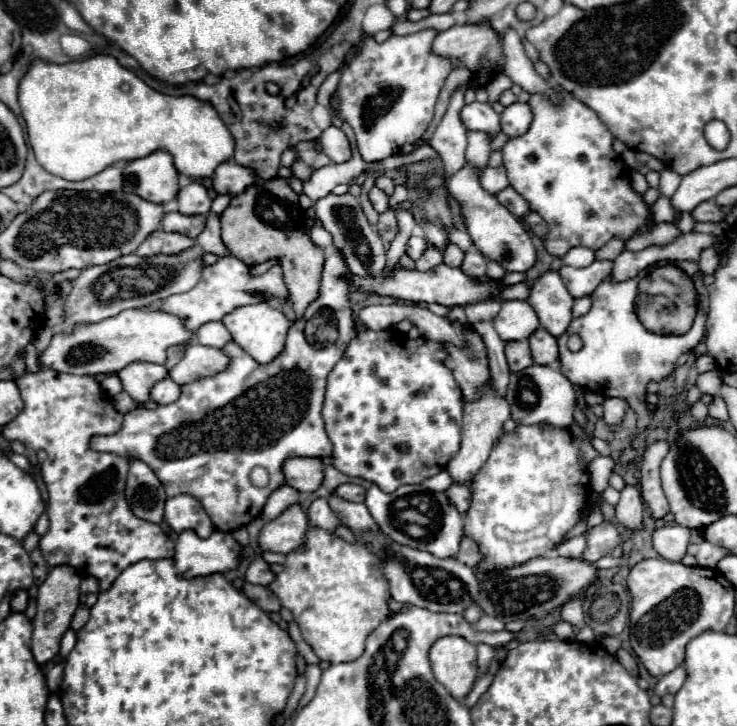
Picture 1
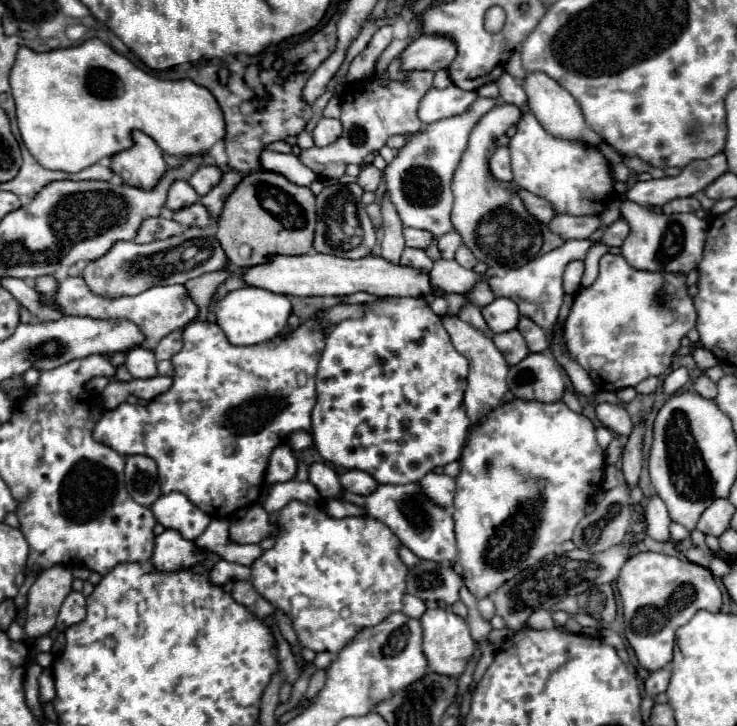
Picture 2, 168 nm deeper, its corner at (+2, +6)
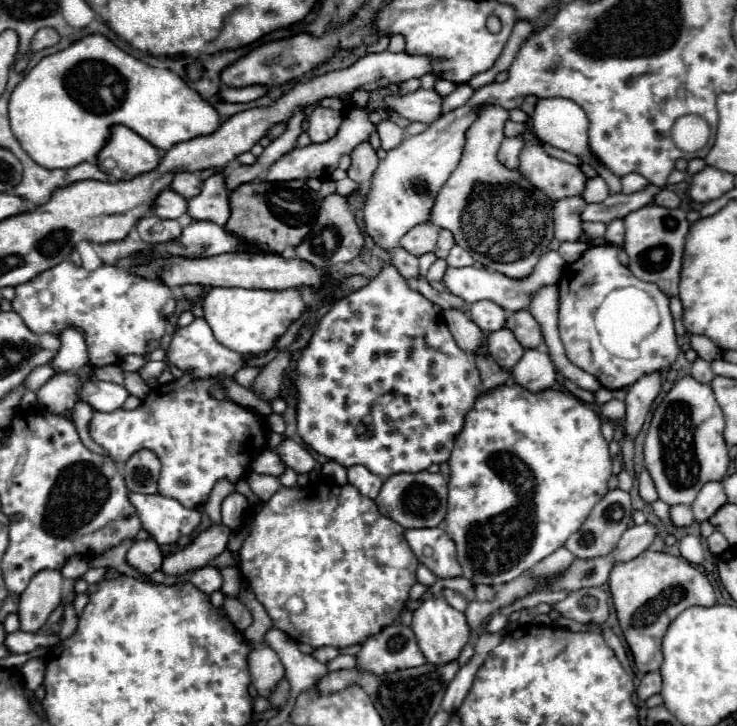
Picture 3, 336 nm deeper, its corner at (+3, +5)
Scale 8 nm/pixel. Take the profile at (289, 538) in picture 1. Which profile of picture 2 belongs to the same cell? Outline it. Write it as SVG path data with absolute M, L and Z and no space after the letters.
M256 504L248 508L246 516L230 526L230 538L238 544L260 544L266 536L276 536L280 530L278 524L270 522L268 512Z

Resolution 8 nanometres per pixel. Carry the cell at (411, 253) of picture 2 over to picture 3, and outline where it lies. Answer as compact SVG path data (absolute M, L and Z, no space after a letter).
M397 247L393 249L393 255L391 255L391 263L397 267L397 271L403 275L403 277L419 277L419 259L415 255L411 255L409 251Z

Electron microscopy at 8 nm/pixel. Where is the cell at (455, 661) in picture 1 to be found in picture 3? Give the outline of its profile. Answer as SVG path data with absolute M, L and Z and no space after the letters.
M427 597L421 603L421 607L415 609L411 629L417 637L419 649L423 651L425 659L429 663L435 663L435 665L443 665L443 663L449 663L449 661L457 659L463 645L469 643L469 635L471 635L465 615L461 611L453 609L443 597Z

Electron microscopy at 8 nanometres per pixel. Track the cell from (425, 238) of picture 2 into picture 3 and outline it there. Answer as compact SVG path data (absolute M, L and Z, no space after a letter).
M421 223L417 227L413 227L411 231L407 231L399 245L403 249L407 249L409 253L413 255L423 255L423 253L431 253L435 249L435 243L437 243L437 235L439 235L439 229L431 223Z

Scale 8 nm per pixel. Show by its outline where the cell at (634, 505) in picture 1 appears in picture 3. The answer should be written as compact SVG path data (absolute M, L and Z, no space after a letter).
M661 371L645 373L629 387L627 399L625 399L625 405L627 405L625 433L627 435L637 437L637 433L649 413L649 407L651 407L653 399L659 395L659 391L661 391Z

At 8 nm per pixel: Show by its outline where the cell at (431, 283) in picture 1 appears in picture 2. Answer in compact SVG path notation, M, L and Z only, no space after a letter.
M302 254L302 256L274 256L270 264L260 264L246 268L242 278L256 288L266 288L276 294L294 294L294 296L350 296L356 292L368 292L380 298L386 296L428 296L440 294L432 282L430 274L412 268L388 262L382 256L368 256L360 260L336 258L332 254Z

